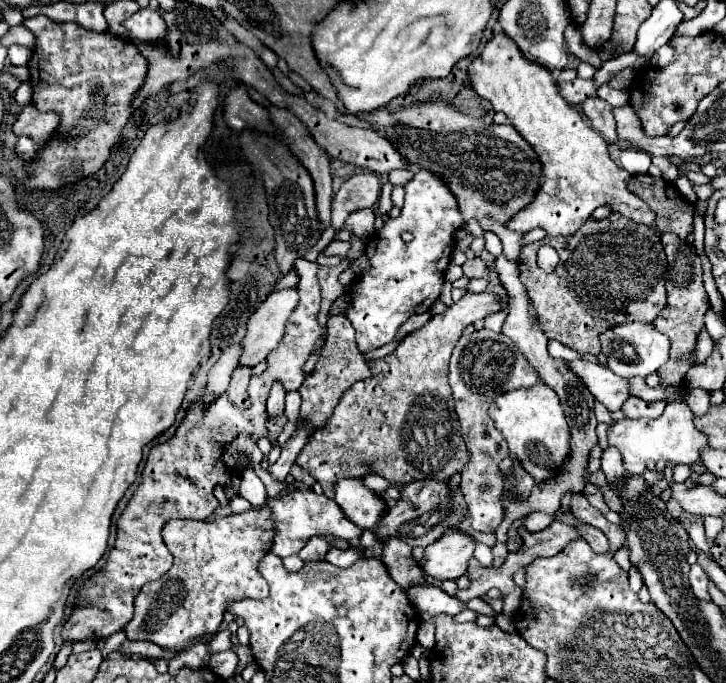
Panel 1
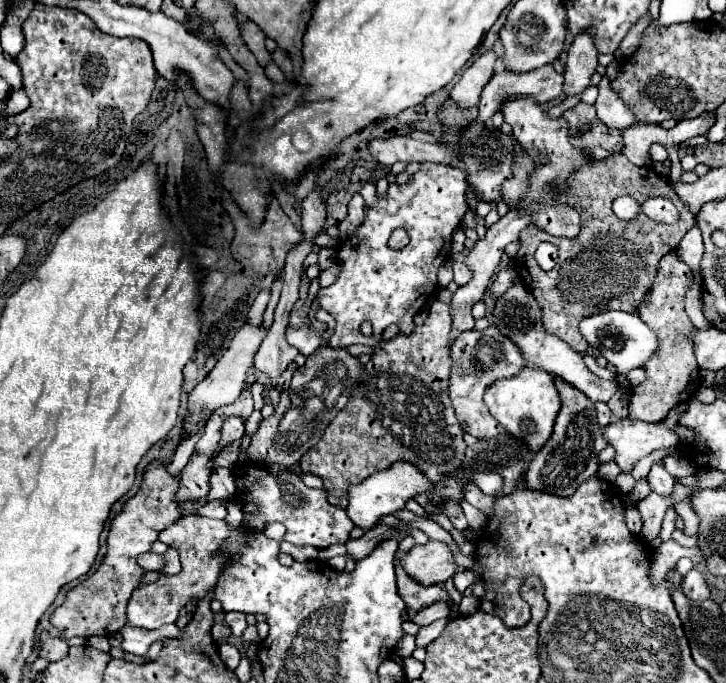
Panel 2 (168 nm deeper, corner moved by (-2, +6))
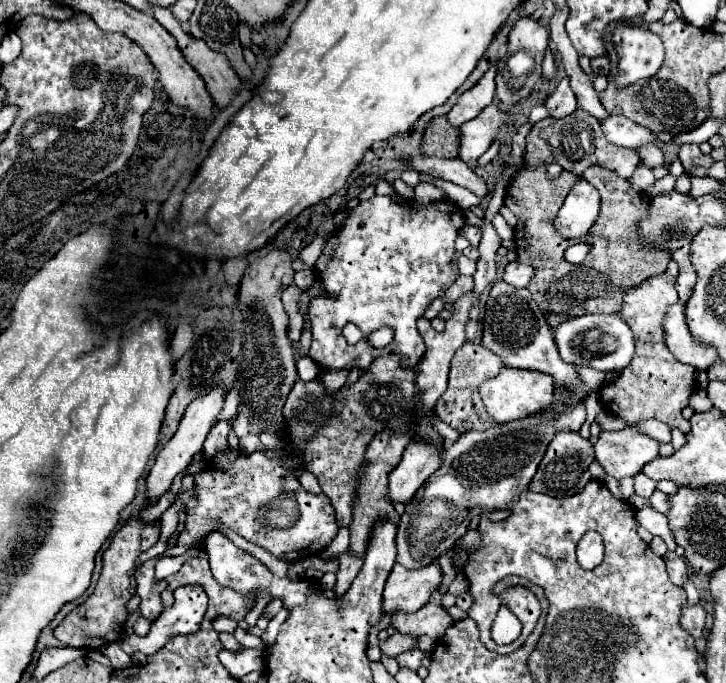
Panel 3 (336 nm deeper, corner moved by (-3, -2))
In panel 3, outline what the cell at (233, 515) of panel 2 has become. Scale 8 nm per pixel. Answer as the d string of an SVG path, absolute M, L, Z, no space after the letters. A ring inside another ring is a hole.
M187 584L183 588L177 588L173 594L175 594L175 604L167 612L163 612L157 618L157 622L153 622L153 626L151 626L151 630L149 630L149 634L145 638L139 638L135 634L133 636L121 636L119 638L119 646L127 654L133 654L135 650L139 650L139 652L143 652L143 654L149 656L149 654L157 652L159 648L163 648L165 642L169 642L169 638L173 638L177 634L193 634L193 632L199 630L201 620L203 620L203 614L207 610L207 594L205 594L205 590L199 590L197 584L193 584L193 586Z

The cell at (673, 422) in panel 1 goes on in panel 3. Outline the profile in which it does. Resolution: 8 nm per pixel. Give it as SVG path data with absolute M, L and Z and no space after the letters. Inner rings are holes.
M625 428L621 432L601 432L597 442L595 442L595 458L597 462L605 468L605 472L617 480L625 478L625 476L635 476L637 472L641 472L641 468L655 460L659 456L659 442L631 430Z

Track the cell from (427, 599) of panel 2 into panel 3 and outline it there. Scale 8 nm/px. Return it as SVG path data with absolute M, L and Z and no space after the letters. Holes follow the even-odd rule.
M427 602L419 612L405 614L405 612L395 612L391 618L391 624L401 632L401 634L413 634L413 636L429 636L429 638L441 638L443 632L453 624L455 620L451 614L435 602Z

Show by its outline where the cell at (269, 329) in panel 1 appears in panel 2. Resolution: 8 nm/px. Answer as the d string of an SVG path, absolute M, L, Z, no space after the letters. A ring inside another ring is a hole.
M242 326L236 332L230 348L224 352L224 356L218 360L218 364L212 368L212 372L190 392L190 396L188 396L188 408L186 408L184 418L182 418L182 438L194 436L194 432L198 432L198 428L204 426L204 420L208 420L214 410L218 410L220 406L232 404L240 396L246 372L252 366L254 354L258 352L258 346L264 340L264 336L266 336L266 330L262 326L258 326L258 328L254 328L254 326Z

